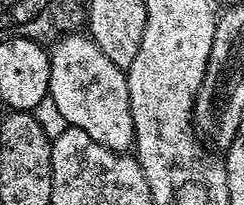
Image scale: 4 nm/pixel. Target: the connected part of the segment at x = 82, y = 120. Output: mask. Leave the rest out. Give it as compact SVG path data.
M67 33L65 36L59 37L53 46L49 51L50 92L48 96L56 104L56 108L60 108L66 125L88 132L88 136L92 136L92 140L96 140L96 144L104 144L104 148L115 150L118 154L127 153L134 145L134 124L126 83L126 71L121 70L116 64L112 64L112 60L108 60L108 56L104 56L104 52L100 52L94 39L85 33Z

